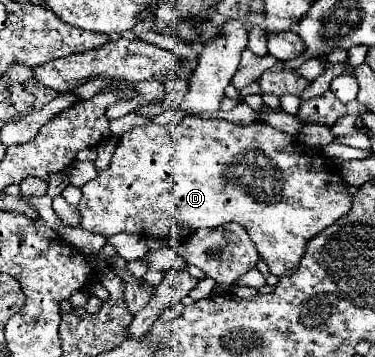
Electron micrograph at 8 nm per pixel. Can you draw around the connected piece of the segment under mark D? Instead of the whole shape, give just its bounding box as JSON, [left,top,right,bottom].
[77,117,351,275]

